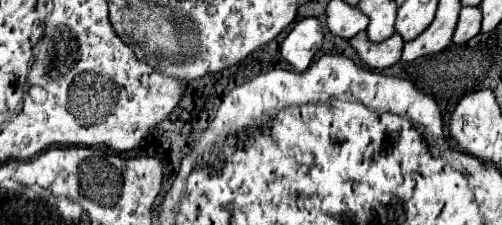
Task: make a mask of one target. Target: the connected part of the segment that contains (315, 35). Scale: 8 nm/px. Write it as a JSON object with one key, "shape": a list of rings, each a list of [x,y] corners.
{"shape":[[[304,18],[300,20],[292,32],[282,42],[282,58],[288,60],[294,70],[302,72],[310,66],[312,58],[324,44],[324,30],[318,18]]]}

